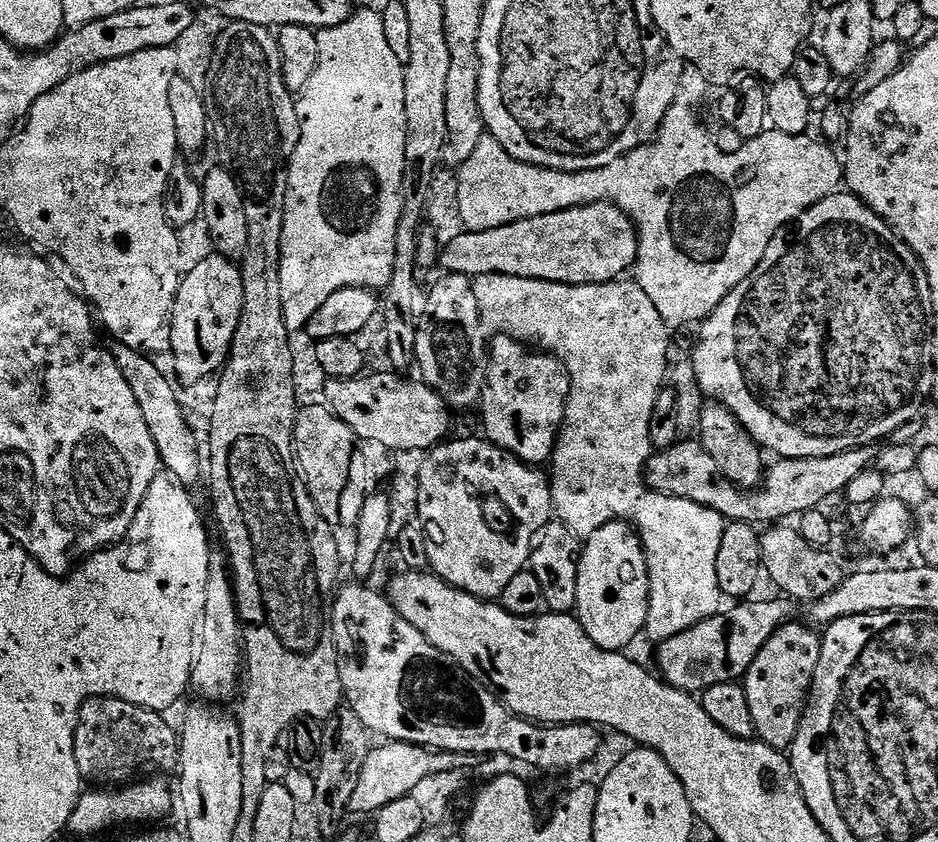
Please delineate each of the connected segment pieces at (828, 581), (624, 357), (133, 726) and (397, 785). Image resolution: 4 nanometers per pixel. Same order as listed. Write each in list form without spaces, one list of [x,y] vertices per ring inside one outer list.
[[[773,527],[769,536],[765,535],[762,540],[762,564],[766,569],[766,576],[773,580],[781,588],[785,597],[793,601],[808,600],[815,602],[834,594],[844,584],[846,571],[831,555],[831,551],[823,548],[810,546],[806,538],[800,536],[795,527]]]
[[[490,274],[489,276],[477,276],[474,280],[476,297],[480,306],[480,318],[484,322],[485,329],[489,333],[502,336],[511,336],[519,340],[521,344],[535,346],[553,356],[557,356],[568,371],[572,379],[572,389],[568,395],[568,409],[564,415],[564,427],[558,437],[558,447],[550,461],[550,478],[553,482],[554,516],[559,523],[564,524],[581,538],[593,536],[602,526],[617,522],[631,522],[648,553],[648,566],[650,569],[650,592],[648,602],[648,622],[646,636],[653,642],[668,640],[672,636],[682,634],[690,630],[696,624],[712,616],[719,616],[725,611],[726,597],[720,589],[718,582],[718,550],[722,546],[722,538],[726,527],[726,520],[714,509],[699,505],[698,502],[688,501],[686,498],[657,494],[649,491],[644,482],[644,468],[652,455],[654,445],[652,443],[652,415],[656,409],[656,399],[660,397],[660,389],[665,387],[664,375],[668,372],[668,332],[669,325],[665,324],[662,314],[658,312],[658,306],[650,300],[650,294],[636,283],[632,278],[619,278],[607,281],[605,284],[572,285],[559,284],[558,282],[540,281],[534,278],[506,277],[502,274]]]
[[[95,696],[80,708],[76,719],[74,734],[74,758],[78,762],[78,770],[85,781],[93,780],[96,786],[123,786],[137,778],[152,778],[157,774],[168,774],[180,762],[181,737],[164,721],[159,712],[152,712],[137,704],[119,700],[113,696]]]
[[[389,741],[384,746],[373,747],[370,751],[356,790],[350,796],[347,813],[373,815],[390,804],[412,792],[419,782],[436,774],[453,771],[467,771],[483,764],[484,758],[480,755],[466,755],[462,752],[437,752],[435,749],[424,748],[419,744]]]

